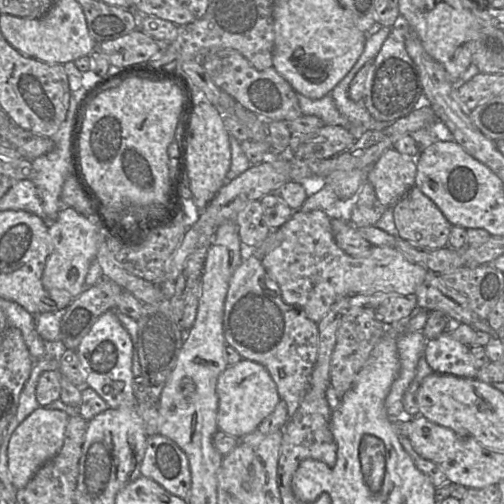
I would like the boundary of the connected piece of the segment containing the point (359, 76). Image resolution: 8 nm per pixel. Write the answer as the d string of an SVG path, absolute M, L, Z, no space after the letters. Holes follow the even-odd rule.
M399 24L390 29L377 55L359 71L352 70L348 73L332 91L337 108L348 117L349 121L358 122L358 125L393 122L414 110L422 94L419 68L407 51L404 25ZM349 86L351 100L347 96Z

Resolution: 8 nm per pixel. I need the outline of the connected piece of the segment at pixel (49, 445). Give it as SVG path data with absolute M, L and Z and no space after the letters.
M39 407L14 430L8 443L7 454L9 479L17 489L25 487L35 473L60 452L69 419L70 416L65 411Z

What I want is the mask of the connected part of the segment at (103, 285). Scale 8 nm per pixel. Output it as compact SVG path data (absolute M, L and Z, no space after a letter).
M102 277L95 285L85 288L65 310L35 315L36 331L44 342L60 341L67 349L75 350L82 339L88 334L93 324L105 312L114 310L117 297L123 291L113 281Z

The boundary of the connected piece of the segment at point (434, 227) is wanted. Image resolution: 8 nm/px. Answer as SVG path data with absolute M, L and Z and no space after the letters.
M419 188L408 191L392 210L396 237L422 248L447 247L452 225Z

